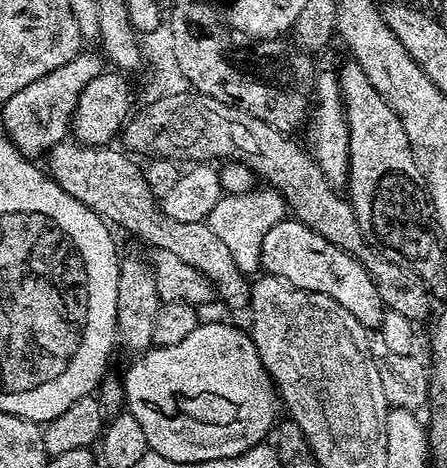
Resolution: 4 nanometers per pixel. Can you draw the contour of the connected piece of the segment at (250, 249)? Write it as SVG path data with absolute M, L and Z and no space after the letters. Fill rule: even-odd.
M254 188L248 194L225 194L217 201L207 219L215 236L219 236L223 244L227 244L232 259L235 260L235 264L239 264L246 276L256 275L262 269L263 236L267 236L267 232L275 228L275 224L284 222L287 218L287 207L281 193L272 188L264 189Z

